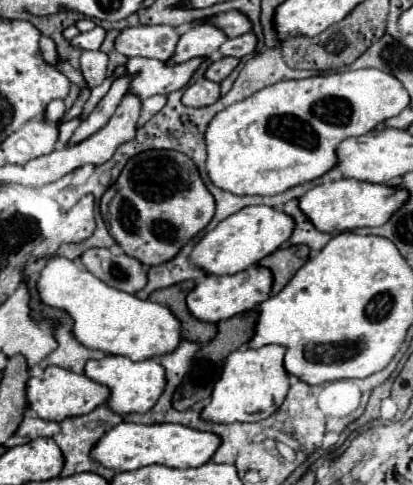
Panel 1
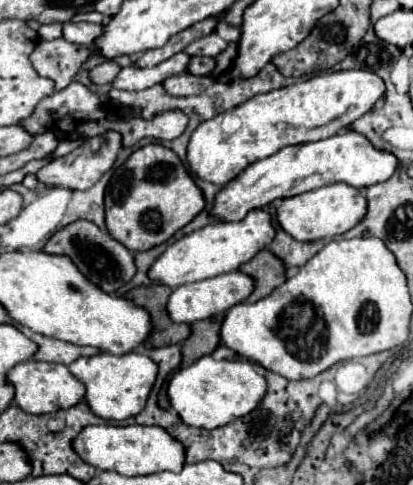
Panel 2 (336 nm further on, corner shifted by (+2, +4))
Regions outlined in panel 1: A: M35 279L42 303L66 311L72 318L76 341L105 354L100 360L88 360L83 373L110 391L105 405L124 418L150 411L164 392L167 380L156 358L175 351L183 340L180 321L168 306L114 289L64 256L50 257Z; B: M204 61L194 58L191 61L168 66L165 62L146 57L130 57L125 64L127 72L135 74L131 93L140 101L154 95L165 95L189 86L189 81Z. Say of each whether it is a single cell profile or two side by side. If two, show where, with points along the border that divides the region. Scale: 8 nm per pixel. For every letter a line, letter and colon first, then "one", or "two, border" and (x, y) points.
A: two, border (105, 354), (128, 356), (136, 361), (155, 358)
B: one

